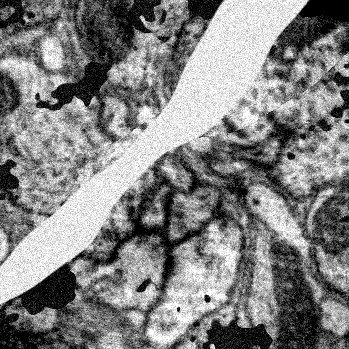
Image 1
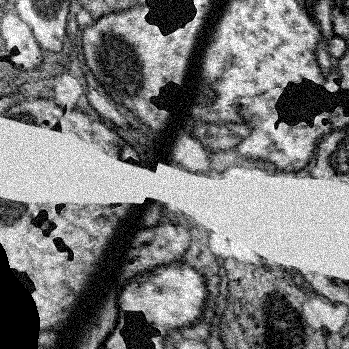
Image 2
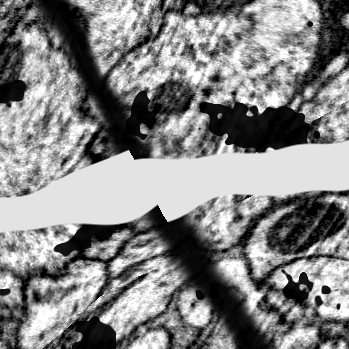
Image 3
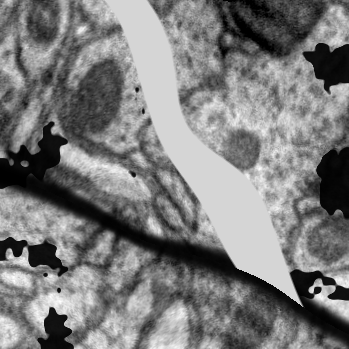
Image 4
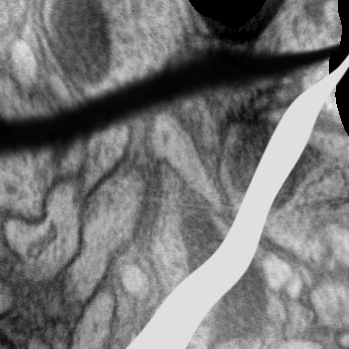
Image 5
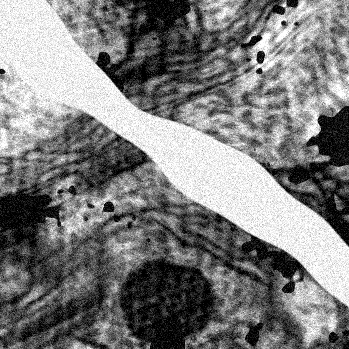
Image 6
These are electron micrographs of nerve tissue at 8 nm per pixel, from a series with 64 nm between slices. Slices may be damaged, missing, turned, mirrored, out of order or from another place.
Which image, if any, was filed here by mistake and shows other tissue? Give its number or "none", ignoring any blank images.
6

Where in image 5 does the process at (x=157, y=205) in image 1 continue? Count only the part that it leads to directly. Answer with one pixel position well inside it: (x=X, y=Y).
(x=73, y=160)

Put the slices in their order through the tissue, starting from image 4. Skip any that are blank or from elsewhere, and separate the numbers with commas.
4, 3, 2, 5, 1

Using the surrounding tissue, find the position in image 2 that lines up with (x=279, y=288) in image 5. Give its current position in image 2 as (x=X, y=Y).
(x=321, y=327)

